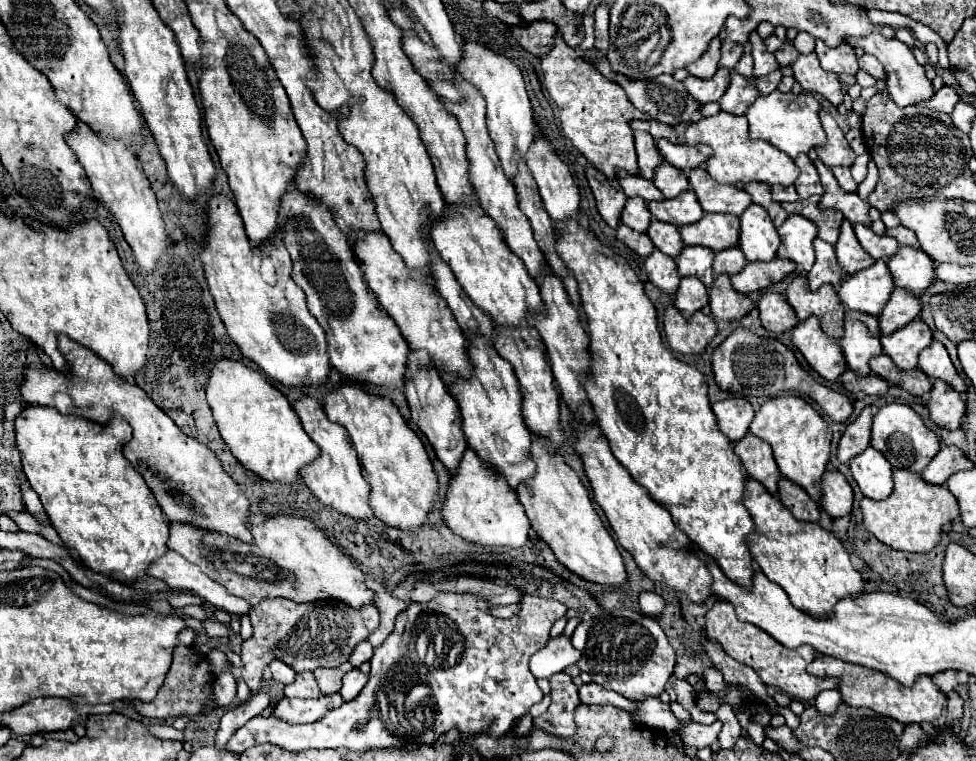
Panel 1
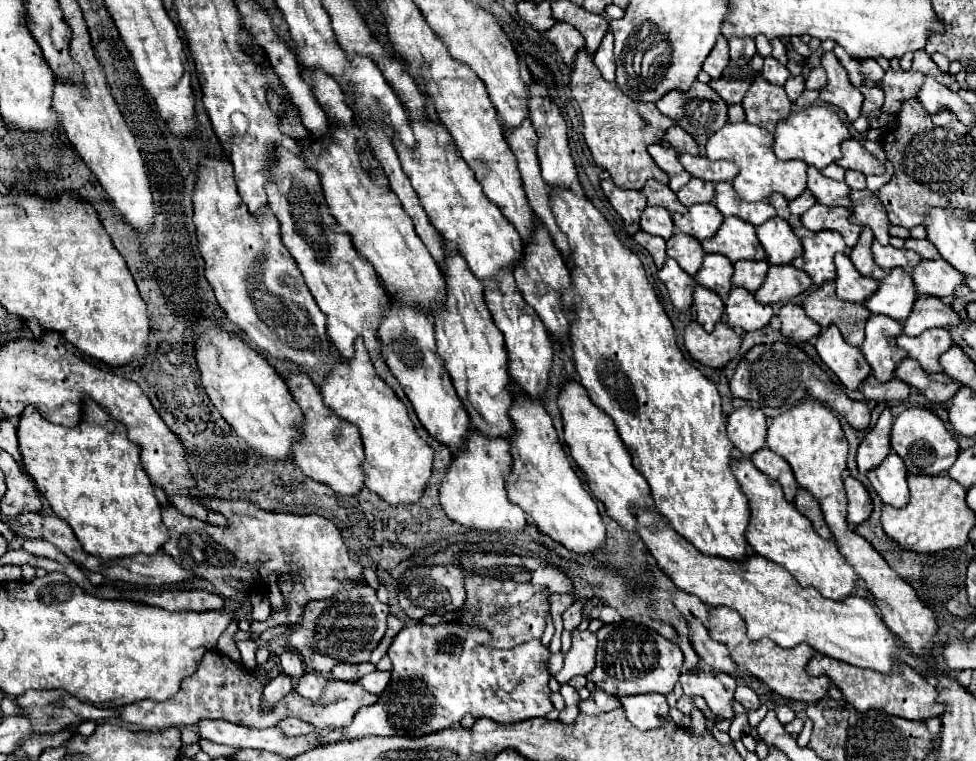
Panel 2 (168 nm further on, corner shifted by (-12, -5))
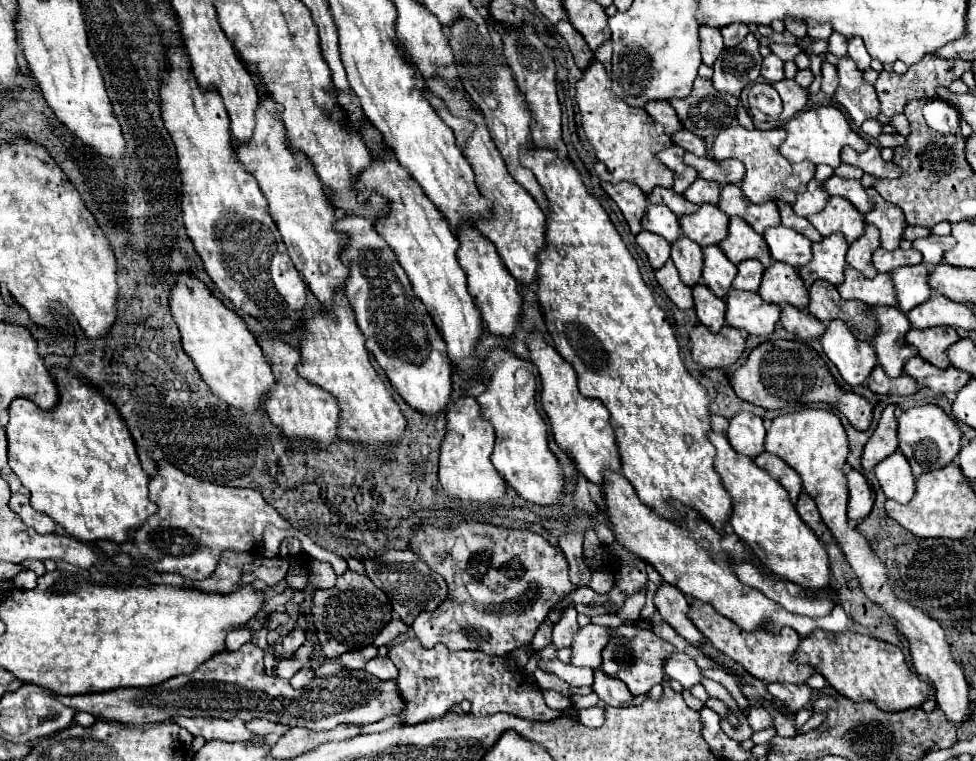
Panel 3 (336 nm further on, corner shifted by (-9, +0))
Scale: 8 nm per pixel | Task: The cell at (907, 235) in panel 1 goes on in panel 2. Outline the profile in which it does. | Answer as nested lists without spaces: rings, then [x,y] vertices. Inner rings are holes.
[[[907,239],[907,241],[905,241],[905,249],[917,251],[923,259],[939,259],[939,251],[935,249],[935,245],[933,245],[929,239],[925,239],[925,241]]]

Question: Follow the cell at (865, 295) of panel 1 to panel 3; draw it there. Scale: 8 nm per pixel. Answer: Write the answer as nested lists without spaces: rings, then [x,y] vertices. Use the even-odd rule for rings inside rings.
[[[914,264],[914,266],[902,266],[890,272],[892,282],[894,282],[894,292],[898,300],[898,308],[906,314],[914,306],[922,304],[924,298],[930,296],[930,286],[926,282],[928,276],[928,266]]]

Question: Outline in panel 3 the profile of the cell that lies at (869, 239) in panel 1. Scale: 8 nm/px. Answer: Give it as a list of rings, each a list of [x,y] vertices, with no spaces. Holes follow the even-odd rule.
[[[878,248],[872,256],[872,262],[876,266],[878,272],[890,272],[892,268],[898,268],[898,266],[910,266],[910,264],[920,264],[922,262],[922,254],[916,252],[916,250],[902,250],[902,248],[896,248],[896,250],[884,250],[884,248]]]

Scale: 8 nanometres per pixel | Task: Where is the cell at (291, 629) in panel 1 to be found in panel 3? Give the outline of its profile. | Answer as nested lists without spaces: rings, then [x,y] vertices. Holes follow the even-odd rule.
[[[346,570],[342,576],[338,576],[334,588],[314,592],[310,616],[316,626],[320,654],[326,658],[334,658],[342,656],[344,652],[370,646],[380,630],[390,622],[392,606],[388,606],[388,596],[380,588],[376,588],[368,576]]]

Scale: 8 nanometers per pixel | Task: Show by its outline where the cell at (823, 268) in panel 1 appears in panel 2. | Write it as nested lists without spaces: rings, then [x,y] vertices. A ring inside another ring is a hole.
[[[837,255],[835,257],[835,265],[837,265],[837,297],[841,301],[851,301],[851,303],[865,303],[877,289],[879,289],[879,281],[871,279],[871,277],[863,277],[853,263],[849,261],[847,255]]]

